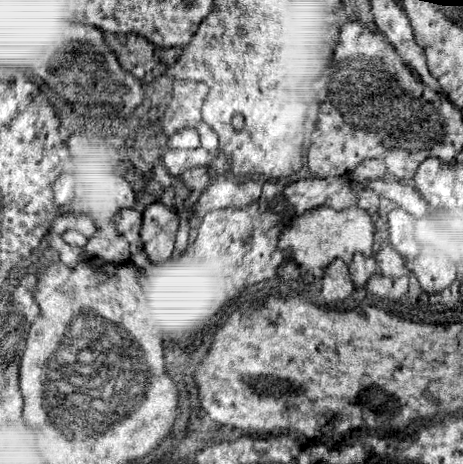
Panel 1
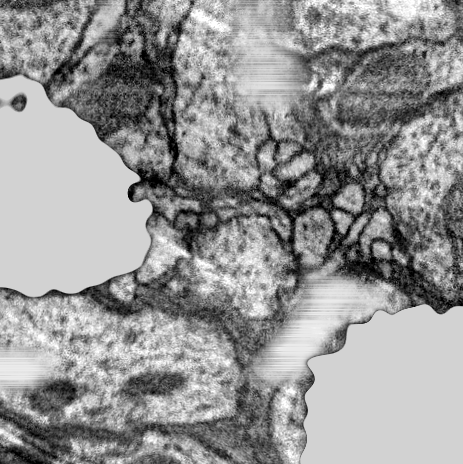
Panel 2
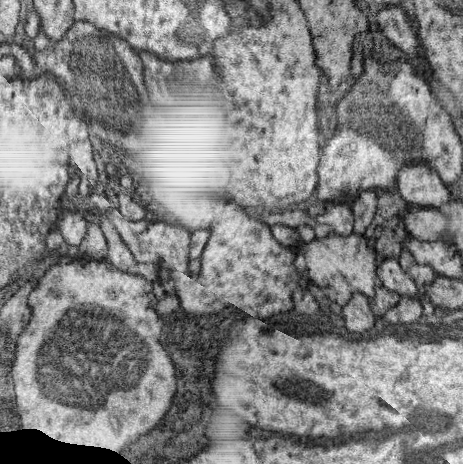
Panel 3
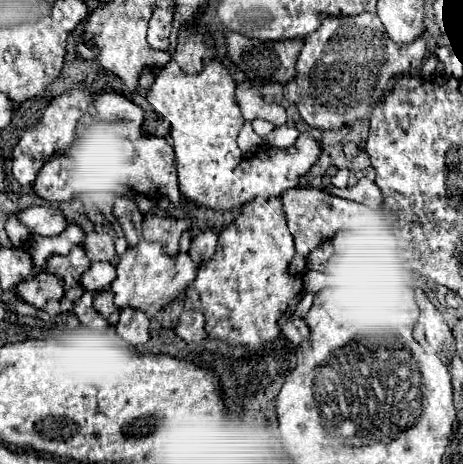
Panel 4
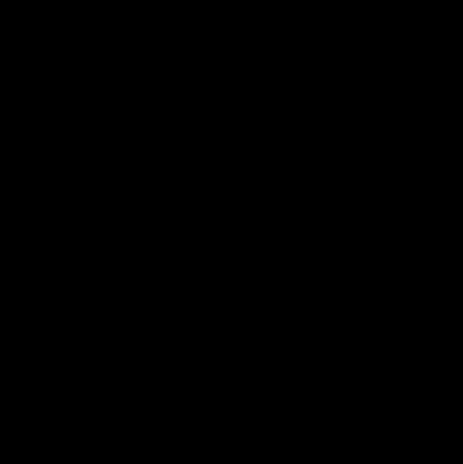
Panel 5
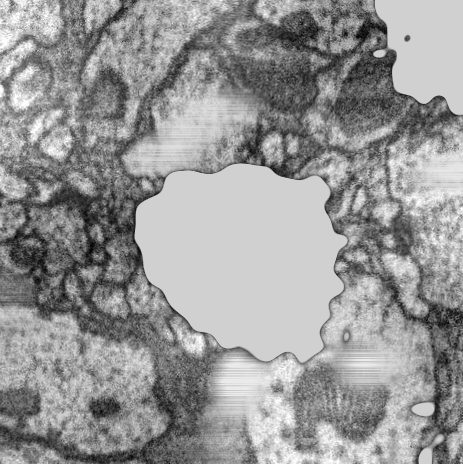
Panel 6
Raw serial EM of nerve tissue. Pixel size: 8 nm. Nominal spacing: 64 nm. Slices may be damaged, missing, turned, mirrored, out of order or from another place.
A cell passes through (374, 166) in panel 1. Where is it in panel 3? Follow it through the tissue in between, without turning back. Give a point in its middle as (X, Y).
(363, 209)

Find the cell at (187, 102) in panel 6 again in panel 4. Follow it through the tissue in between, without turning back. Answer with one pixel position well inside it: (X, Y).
(193, 116)

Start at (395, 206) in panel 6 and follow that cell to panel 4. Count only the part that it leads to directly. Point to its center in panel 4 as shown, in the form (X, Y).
(366, 192)

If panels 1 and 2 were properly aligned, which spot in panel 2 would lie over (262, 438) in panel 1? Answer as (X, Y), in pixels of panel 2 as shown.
(172, 430)

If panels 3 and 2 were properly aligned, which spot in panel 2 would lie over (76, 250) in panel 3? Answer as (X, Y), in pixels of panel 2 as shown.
(378, 268)

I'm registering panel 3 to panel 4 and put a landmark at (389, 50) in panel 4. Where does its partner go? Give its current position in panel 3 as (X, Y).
(66, 57)

